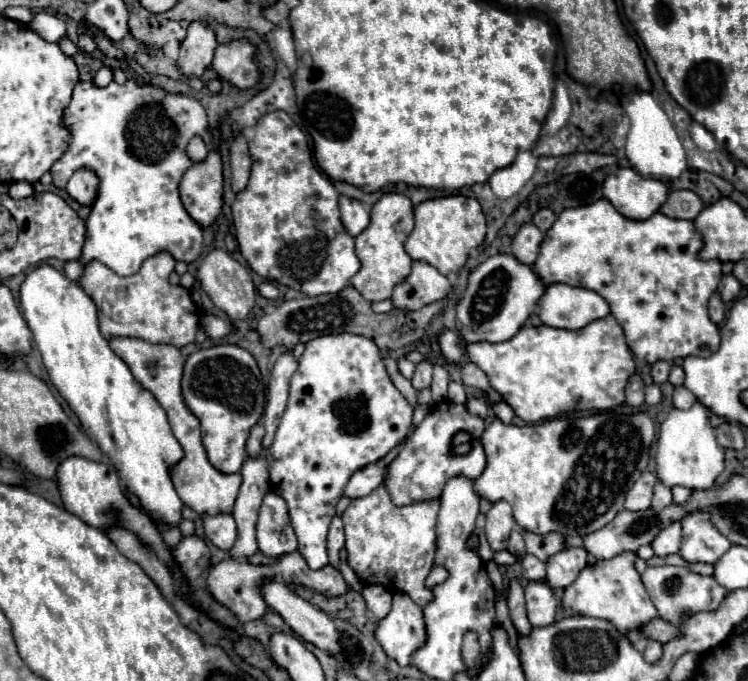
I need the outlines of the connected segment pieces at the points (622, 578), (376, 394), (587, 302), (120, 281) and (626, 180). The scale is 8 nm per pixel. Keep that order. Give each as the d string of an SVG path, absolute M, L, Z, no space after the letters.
M616 554L616 558L598 560L586 566L578 578L564 590L562 606L572 614L584 614L590 618L602 618L612 622L622 634L630 630L642 630L650 620L658 618L658 612L648 598L640 574L634 568L638 554Z
M342 332L318 336L306 344L302 366L298 366L290 380L288 406L280 418L272 446L268 448L268 464L272 490L286 500L290 520L298 536L298 552L306 558L312 570L328 564L326 536L328 526L336 516L336 504L342 498L342 488L356 470L378 462L408 436L412 428L412 412L414 408L392 384L382 364L382 352L372 340Z
M550 284L548 290L544 290L544 298L540 298L538 310L544 324L566 330L580 330L608 314L608 302L600 294L568 284Z
M160 252L148 258L142 268L132 276L118 276L102 262L84 264L84 272L78 280L82 290L94 300L98 308L100 332L106 340L126 336L146 342L162 342L182 348L194 342L198 332L198 308L190 298L190 290L172 286L168 282L176 260L168 252Z
M618 168L616 174L612 174L612 176L608 176L604 180L602 194L626 218L630 218L630 220L646 220L654 212L658 212L658 208L664 204L664 200L668 196L668 186L664 182L660 182L660 180L654 180L654 178L642 178L632 168Z

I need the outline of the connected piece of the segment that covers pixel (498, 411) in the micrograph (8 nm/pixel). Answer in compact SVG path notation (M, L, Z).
M504 400L494 404L494 414L496 414L504 424L510 424L510 422L512 422L512 418L514 418L514 410L512 410Z

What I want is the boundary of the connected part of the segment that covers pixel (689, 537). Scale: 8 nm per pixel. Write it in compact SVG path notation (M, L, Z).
M696 512L682 520L680 556L688 562L714 564L732 544L712 526L708 514Z

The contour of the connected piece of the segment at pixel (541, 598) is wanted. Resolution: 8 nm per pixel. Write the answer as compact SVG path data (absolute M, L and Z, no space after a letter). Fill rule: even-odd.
M528 582L524 588L526 612L532 626L550 626L556 616L556 600L552 588L544 582Z

